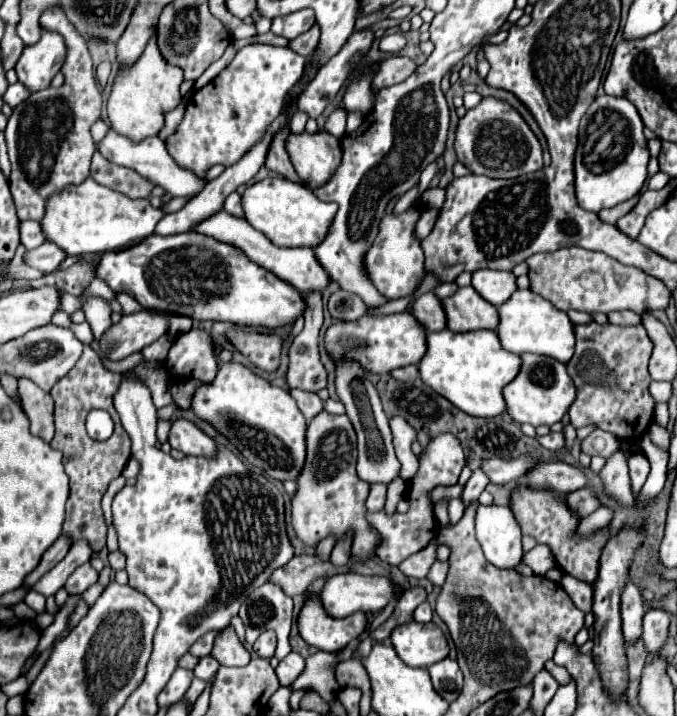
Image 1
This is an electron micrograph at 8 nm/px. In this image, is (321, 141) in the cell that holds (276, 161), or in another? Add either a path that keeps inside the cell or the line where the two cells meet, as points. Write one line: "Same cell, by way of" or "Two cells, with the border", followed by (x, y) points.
Two cells, with the border (290, 132), (285, 141), (286, 152), (289, 154), (294, 170), (305, 183)

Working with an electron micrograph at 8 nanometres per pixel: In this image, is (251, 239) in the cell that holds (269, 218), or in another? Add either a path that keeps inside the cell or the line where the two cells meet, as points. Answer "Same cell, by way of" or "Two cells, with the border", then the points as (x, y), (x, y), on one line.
Two cells, with the border (243, 217), (252, 228), (265, 234), (275, 245), (286, 248), (308, 247), (313, 249)

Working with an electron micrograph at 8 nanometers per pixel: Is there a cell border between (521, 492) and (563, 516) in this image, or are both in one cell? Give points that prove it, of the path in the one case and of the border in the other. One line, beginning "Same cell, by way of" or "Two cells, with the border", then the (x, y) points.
Same cell, by way of (560, 513)

